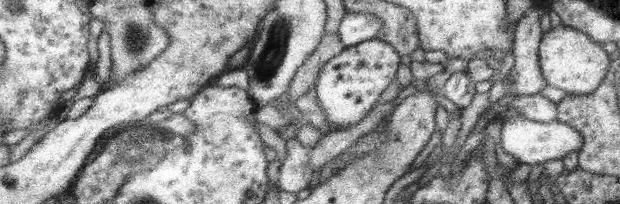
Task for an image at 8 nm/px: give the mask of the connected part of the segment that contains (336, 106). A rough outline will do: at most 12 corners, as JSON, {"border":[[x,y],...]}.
{"border":[[365,40],[315,82],[334,131],[358,124],[399,78],[402,57]]}

